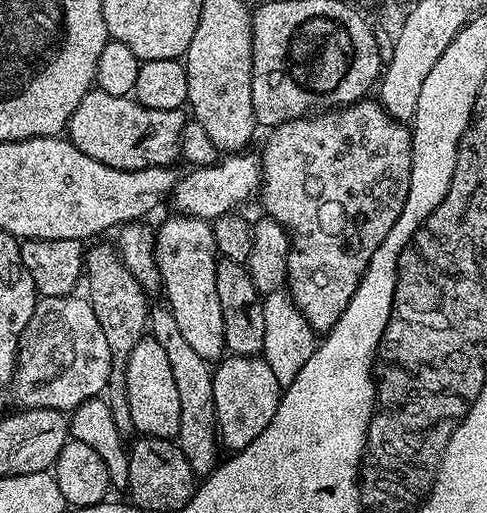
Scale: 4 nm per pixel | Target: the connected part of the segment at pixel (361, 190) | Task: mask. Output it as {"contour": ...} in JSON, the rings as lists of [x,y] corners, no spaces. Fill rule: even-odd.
{"contour":[[[366,98],[356,100],[346,108],[334,108],[328,112],[319,112],[312,116],[295,118],[291,122],[283,122],[278,128],[268,133],[269,141],[265,149],[259,152],[261,161],[261,187],[259,189],[259,201],[265,207],[264,215],[271,220],[278,220],[286,230],[291,233],[291,247],[289,250],[289,270],[287,273],[287,291],[293,297],[297,309],[305,316],[305,321],[313,327],[314,333],[328,334],[336,326],[343,310],[351,302],[359,282],[365,276],[369,268],[371,258],[375,250],[391,234],[391,226],[395,226],[395,218],[403,210],[407,202],[407,190],[411,186],[411,162],[413,161],[413,133],[402,121],[395,120],[386,114],[384,108],[376,99]]]}

